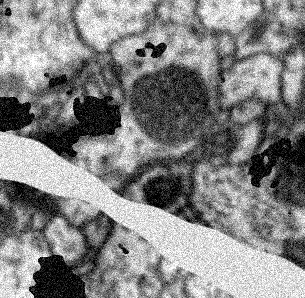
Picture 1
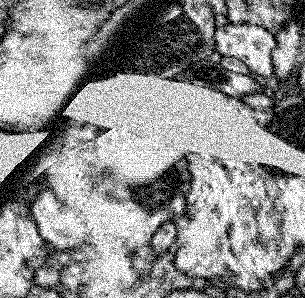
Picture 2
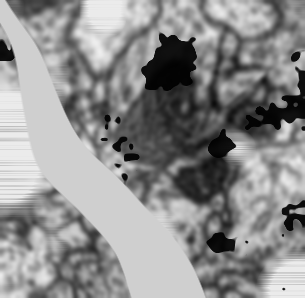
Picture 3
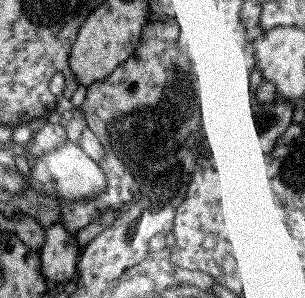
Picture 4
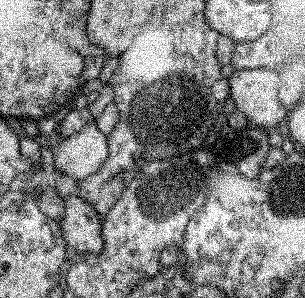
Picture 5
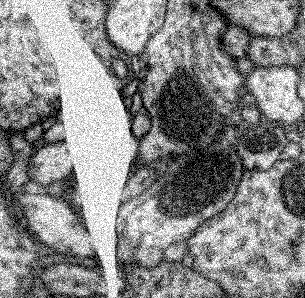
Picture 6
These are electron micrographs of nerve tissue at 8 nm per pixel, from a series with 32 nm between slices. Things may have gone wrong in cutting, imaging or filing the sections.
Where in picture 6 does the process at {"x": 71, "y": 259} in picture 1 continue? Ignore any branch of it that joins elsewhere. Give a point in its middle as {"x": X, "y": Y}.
{"x": 49, "y": 217}

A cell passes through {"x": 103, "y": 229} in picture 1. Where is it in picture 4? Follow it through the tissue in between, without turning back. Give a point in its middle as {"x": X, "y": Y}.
{"x": 92, "y": 231}

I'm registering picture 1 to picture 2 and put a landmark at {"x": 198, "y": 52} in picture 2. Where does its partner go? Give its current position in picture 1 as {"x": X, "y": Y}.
{"x": 206, "y": 115}

